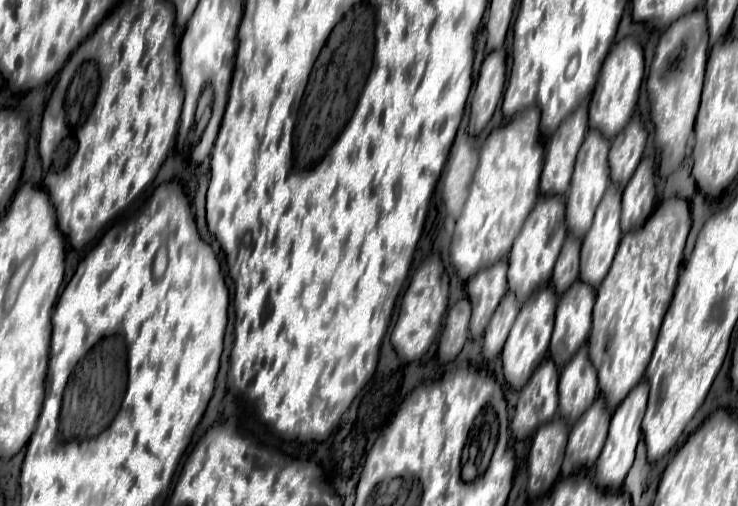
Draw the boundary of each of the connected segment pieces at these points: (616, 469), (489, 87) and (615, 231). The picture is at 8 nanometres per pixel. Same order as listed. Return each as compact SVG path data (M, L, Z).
M643 378L627 396L625 400L615 408L613 416L611 416L611 424L609 424L609 434L607 434L607 442L601 450L601 456L595 464L595 482L601 488L613 488L619 490L623 486L623 480L633 464L635 458L635 446L641 438L641 418L645 414L645 406L647 406L647 392L649 392L649 384Z
M503 48L491 50L479 70L475 96L471 102L471 124L469 132L479 134L491 120L493 110L503 94L505 84L505 52Z
M611 182L595 210L595 218L593 224L589 228L589 232L583 238L583 248L581 248L581 274L579 278L591 286L599 286L605 278L605 274L609 272L609 266L613 262L613 254L617 252L617 244L621 240L621 188Z

